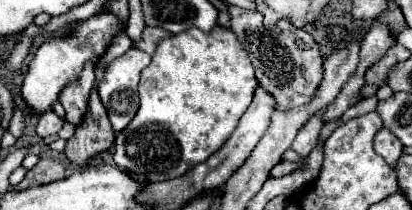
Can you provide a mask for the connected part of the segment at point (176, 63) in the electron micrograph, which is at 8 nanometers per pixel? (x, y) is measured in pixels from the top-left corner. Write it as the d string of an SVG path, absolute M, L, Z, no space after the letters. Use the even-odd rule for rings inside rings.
M220 25L210 33L202 33L192 27L190 31L162 39L152 63L142 71L138 85L140 109L130 125L116 135L114 163L138 181L168 181L182 177L192 165L206 161L226 143L226 139L238 127L240 117L248 109L256 85L258 81L254 77L254 67L248 53L236 35L222 29Z

